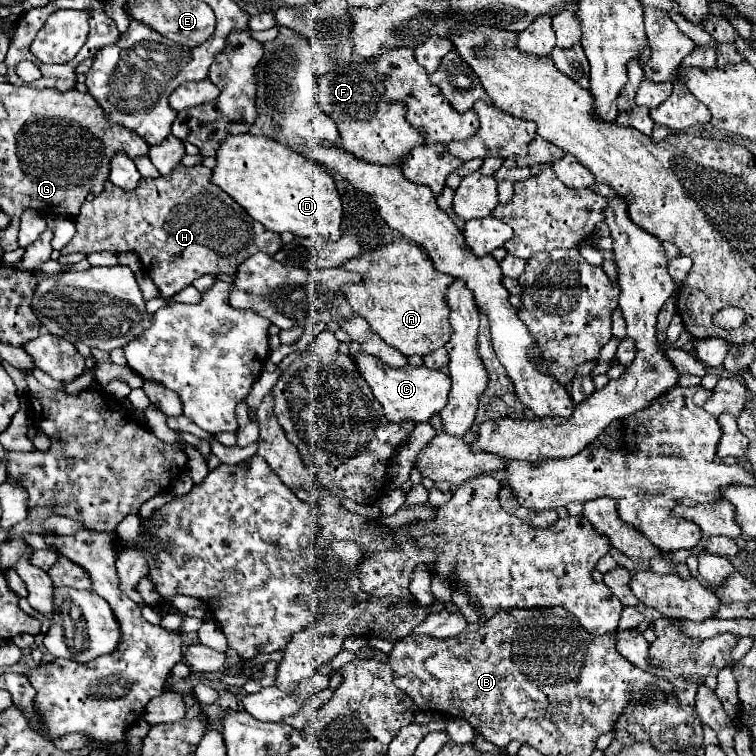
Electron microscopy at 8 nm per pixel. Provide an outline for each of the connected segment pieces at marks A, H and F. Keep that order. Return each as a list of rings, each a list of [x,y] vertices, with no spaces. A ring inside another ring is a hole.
[[[404,239],[394,241],[372,253],[346,261],[344,267],[362,275],[362,283],[346,293],[354,313],[364,317],[390,347],[402,351],[406,357],[424,357],[450,339],[452,331],[446,289],[452,285],[453,277],[438,273],[420,246]]]
[[[176,165],[174,171],[166,177],[140,179],[134,191],[124,191],[108,181],[104,191],[94,201],[82,205],[80,215],[76,219],[76,235],[62,249],[62,255],[70,255],[70,253],[90,255],[96,251],[108,251],[114,255],[128,253],[128,251],[136,253],[146,273],[158,285],[160,295],[172,297],[174,293],[178,293],[194,279],[206,273],[234,275],[238,267],[254,253],[262,251],[272,257],[280,247],[282,247],[280,235],[264,229],[262,223],[248,217],[248,213],[234,199],[230,199],[222,189],[218,189],[218,185],[212,183],[212,171],[208,167]]]
[[[356,59],[350,65],[328,71],[322,79],[318,79],[318,89],[318,105],[326,115],[332,113],[342,137],[342,147],[350,155],[368,163],[398,165],[410,149],[426,143],[424,129],[414,129],[406,121],[406,107],[382,97],[384,85],[364,59]]]

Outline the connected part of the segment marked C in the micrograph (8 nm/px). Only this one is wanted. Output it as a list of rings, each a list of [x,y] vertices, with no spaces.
[[[364,351],[354,355],[354,365],[358,365],[358,371],[362,373],[364,381],[370,385],[374,397],[384,407],[384,415],[394,421],[414,421],[424,423],[434,413],[442,411],[442,407],[448,403],[448,391],[450,391],[450,377],[442,371],[428,369],[428,367],[406,367],[406,369],[392,369],[384,365],[378,357],[372,357]]]

